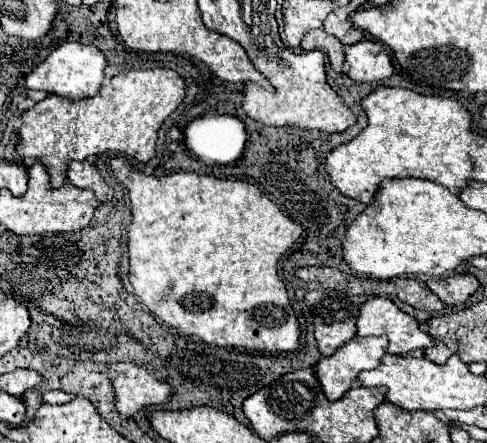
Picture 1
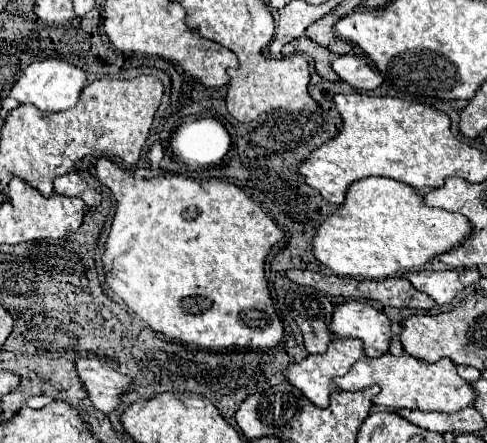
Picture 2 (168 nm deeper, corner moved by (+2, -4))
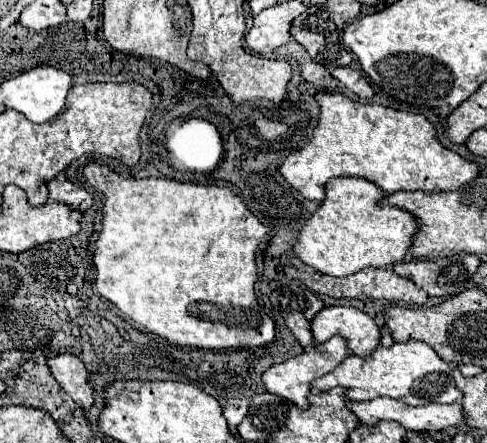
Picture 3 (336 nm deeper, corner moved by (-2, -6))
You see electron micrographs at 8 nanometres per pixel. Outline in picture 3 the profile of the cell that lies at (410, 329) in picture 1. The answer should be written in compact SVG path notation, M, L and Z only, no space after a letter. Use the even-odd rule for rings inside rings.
M327 307L311 321L313 339L325 343L333 335L347 339L349 349L359 357L369 357L381 339L379 325L355 307Z

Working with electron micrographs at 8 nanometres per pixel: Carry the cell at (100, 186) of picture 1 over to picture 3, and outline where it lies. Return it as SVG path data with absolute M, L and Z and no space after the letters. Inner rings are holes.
M59 173L53 181L49 181L49 199L67 203L77 211L87 211L93 205L93 195L87 189L71 183L65 173Z

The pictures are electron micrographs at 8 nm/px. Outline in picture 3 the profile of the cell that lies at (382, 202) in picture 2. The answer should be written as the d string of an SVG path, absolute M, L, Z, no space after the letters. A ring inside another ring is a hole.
M337 177L327 183L327 197L305 221L295 253L303 263L323 275L349 277L361 269L389 269L405 259L419 231L419 219L393 205L381 205L387 197L381 187L361 177Z

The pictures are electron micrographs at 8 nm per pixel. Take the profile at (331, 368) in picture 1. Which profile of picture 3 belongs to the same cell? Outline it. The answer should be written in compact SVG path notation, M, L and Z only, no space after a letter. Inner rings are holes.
M331 337L329 341L321 343L321 345L315 345L313 349L307 349L305 353L297 355L297 357L291 357L289 361L283 361L279 365L273 365L271 369L267 369L263 373L263 383L267 387L269 393L275 393L283 399L289 399L293 401L295 405L299 405L301 409L309 407L309 395L311 395L311 385L313 385L313 379L333 371L347 355L349 355L349 347L345 343L345 339L341 337Z

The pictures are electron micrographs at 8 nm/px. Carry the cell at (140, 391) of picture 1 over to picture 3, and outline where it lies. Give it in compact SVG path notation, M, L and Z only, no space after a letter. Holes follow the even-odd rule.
M63 353L57 357L49 357L47 363L57 383L69 393L69 397L75 403L79 403L85 409L91 409L95 405L95 389L91 385L91 373L79 357Z

